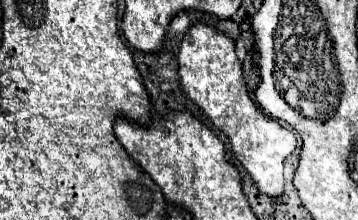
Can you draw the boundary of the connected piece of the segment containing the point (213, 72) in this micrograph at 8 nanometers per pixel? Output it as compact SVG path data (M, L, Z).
M194 24L180 44L178 64L182 90L210 118L214 128L228 136L236 160L252 176L258 194L280 198L284 194L284 160L296 150L296 136L290 128L268 118L250 100L242 76L242 64L234 52L234 42L206 24Z

